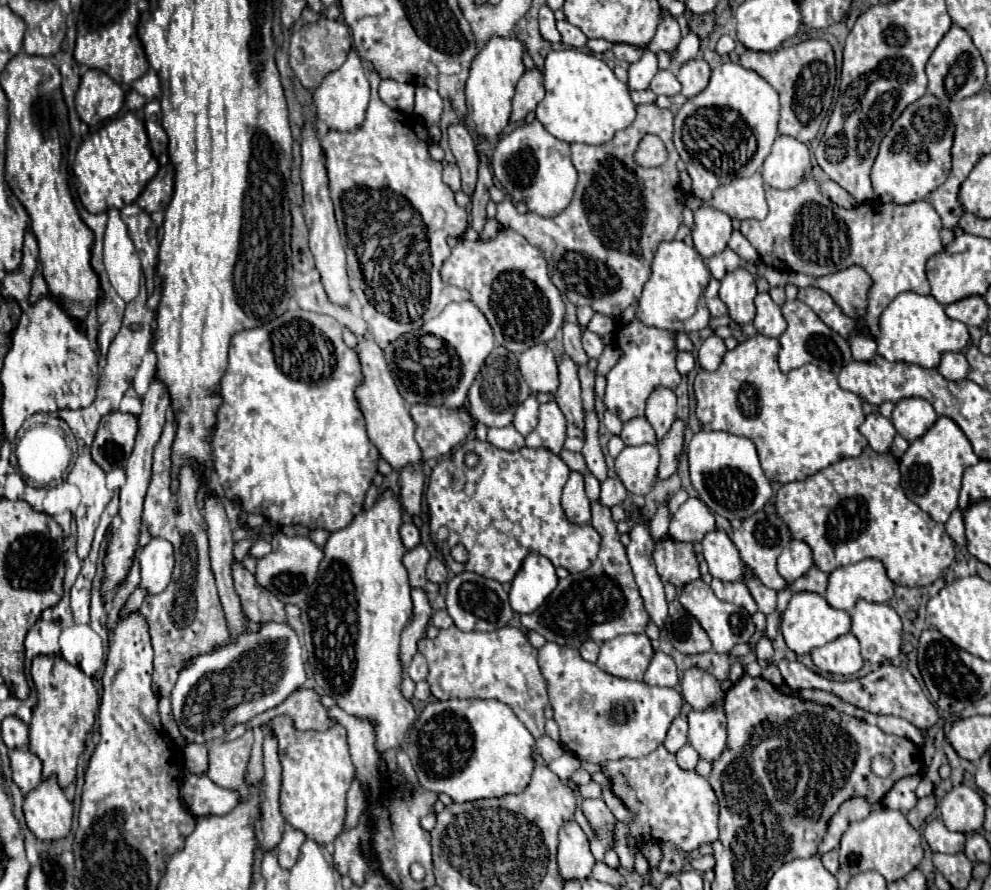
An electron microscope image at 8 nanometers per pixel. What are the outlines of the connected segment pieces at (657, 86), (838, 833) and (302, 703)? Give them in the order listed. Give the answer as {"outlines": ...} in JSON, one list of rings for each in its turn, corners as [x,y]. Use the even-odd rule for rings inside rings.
{"outlines":[[[[658,71],[650,83],[650,89],[656,93],[656,95],[666,95],[666,97],[672,97],[680,91],[680,83],[676,79],[676,75],[672,71]]],[[[848,799],[842,803],[842,807],[838,809],[838,813],[832,817],[830,825],[828,825],[828,833],[818,849],[818,855],[824,855],[826,851],[834,849],[840,845],[840,837],[844,835],[844,831],[848,829],[848,825],[852,821],[862,821],[870,811],[878,809],[878,805],[870,805],[868,801],[864,799]]],[[[298,689],[288,699],[284,699],[280,705],[256,715],[252,721],[248,721],[248,727],[260,727],[266,721],[274,719],[276,715],[286,715],[292,719],[294,727],[298,731],[314,729],[314,731],[326,731],[336,721],[328,717],[328,709],[320,703],[320,695],[314,689]]]]}

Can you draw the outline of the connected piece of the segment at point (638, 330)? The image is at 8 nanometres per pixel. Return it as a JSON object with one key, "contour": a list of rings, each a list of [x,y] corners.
{"contour":[[[636,319],[616,329],[616,347],[620,347],[624,355],[606,375],[608,385],[602,401],[610,413],[614,413],[622,423],[626,423],[634,417],[644,415],[646,399],[656,385],[666,385],[670,389],[676,389],[676,385],[680,383],[680,373],[676,371],[674,365],[678,349],[674,345],[672,331],[646,327]]]}

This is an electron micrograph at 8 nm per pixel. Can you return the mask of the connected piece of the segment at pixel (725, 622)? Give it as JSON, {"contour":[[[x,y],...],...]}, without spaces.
{"contour":[[[702,579],[690,581],[682,593],[680,593],[680,603],[684,609],[688,609],[702,625],[702,629],[708,633],[710,641],[712,641],[712,649],[716,653],[730,653],[730,649],[738,643],[750,643],[750,637],[756,631],[756,625],[752,621],[752,615],[746,609],[740,609],[740,605],[722,601],[714,595],[714,591],[710,589],[710,585],[706,585]]]}

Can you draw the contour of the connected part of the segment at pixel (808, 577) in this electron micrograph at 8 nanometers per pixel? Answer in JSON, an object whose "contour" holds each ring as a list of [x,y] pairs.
{"contour":[[[812,567],[804,577],[796,579],[794,583],[790,583],[788,587],[792,589],[792,593],[800,593],[800,591],[812,591],[818,595],[824,595],[828,585],[828,573],[822,573],[818,567]]]}

